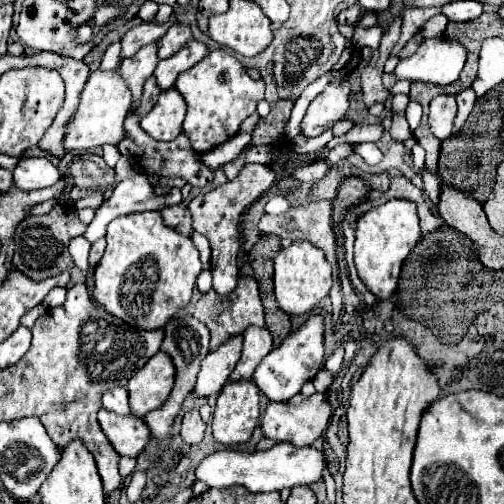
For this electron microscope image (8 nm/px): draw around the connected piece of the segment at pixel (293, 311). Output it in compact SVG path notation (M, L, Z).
M294 242L288 248L282 248L274 258L274 294L280 308L290 316L300 316L310 312L322 298L328 296L332 288L332 268L328 260L322 256L310 242Z

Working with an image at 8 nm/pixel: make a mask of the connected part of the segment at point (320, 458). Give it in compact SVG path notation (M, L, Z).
M276 442L268 450L256 450L256 452L238 452L238 450L220 450L210 456L206 456L194 470L196 480L206 482L208 486L218 488L230 488L230 486L244 486L248 492L272 492L272 490L284 490L294 486L308 486L316 480L322 480L322 468L326 464L326 458L322 450L316 450L312 446L298 448L292 442Z

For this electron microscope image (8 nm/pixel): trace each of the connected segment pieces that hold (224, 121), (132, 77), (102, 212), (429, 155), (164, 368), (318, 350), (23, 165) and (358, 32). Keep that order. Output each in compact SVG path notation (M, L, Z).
M220 48L204 56L182 76L178 76L176 90L184 96L188 104L188 114L184 120L186 138L196 152L208 152L238 134L240 124L250 114L254 114L258 102L264 100L266 84L262 78L250 78L246 68L234 56Z
M150 42L146 46L142 46L134 56L126 58L120 64L120 72L126 80L126 84L130 84L134 104L138 102L138 96L142 94L142 86L152 76L156 64L158 64L158 42Z
M138 174L130 180L118 182L110 198L96 210L96 216L90 222L84 236L90 242L96 242L106 236L106 226L118 216L144 212L144 210L160 210L160 208L174 206L178 202L182 202L180 188L172 188L166 194L156 194L156 190L150 186L146 176Z
M416 138L418 144L426 150L426 164L430 164L432 172L438 172L438 154L440 154L440 140L438 138Z
M166 352L154 354L154 358L128 382L132 414L144 418L148 412L162 408L174 388L174 378L176 368L172 358Z
M310 316L304 326L294 330L278 348L274 348L254 372L254 382L272 402L286 402L300 392L304 382L312 380L324 358L324 324L320 316Z
M22 158L14 168L14 184L26 192L40 190L56 184L60 178L58 168L48 158Z
M375 25L368 29L356 27L352 42L355 47L357 47L358 44L358 47L360 49L365 46L368 46L372 49L373 53L376 54L382 34L383 30L378 25Z

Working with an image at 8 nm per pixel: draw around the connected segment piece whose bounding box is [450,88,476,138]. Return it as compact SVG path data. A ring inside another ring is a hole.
M466 88L466 90L462 90L462 92L456 96L458 114L456 114L456 118L454 118L454 128L452 128L450 138L452 138L452 136L456 136L456 134L462 130L462 126L464 126L466 118L470 116L470 112L472 112L472 108L474 108L474 102L476 102L476 94L474 94L474 90L472 90L472 88Z

